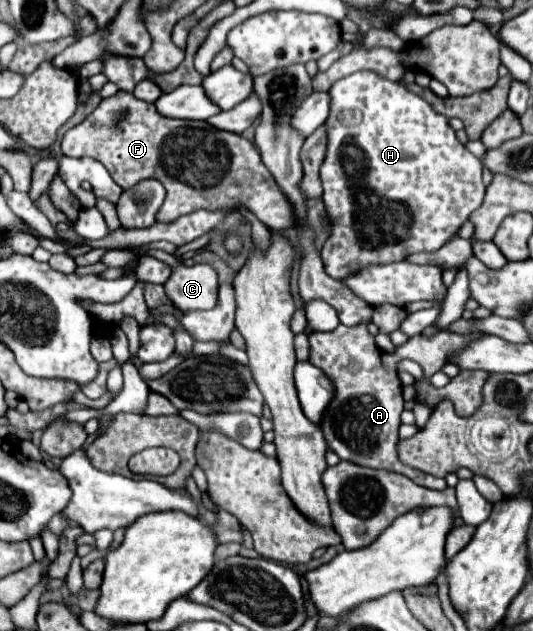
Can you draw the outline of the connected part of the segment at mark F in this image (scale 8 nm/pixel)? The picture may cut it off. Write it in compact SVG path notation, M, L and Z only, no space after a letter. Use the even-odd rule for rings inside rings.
M119 90L117 94L103 98L101 104L75 128L71 128L63 136L63 154L67 156L89 156L99 160L111 174L111 178L123 188L131 188L137 182L145 178L159 180L165 190L167 198L163 206L157 212L157 222L171 222L183 214L189 214L199 208L211 208L217 210L221 206L239 208L241 204L247 206L263 224L277 228L277 230L289 230L299 224L297 214L293 214L293 202L289 202L287 194L279 188L273 174L267 170L267 166L261 162L261 156L253 142L245 140L239 134L223 132L207 122L197 120L173 120L161 116L153 104L147 104L143 100L137 100L133 94Z

